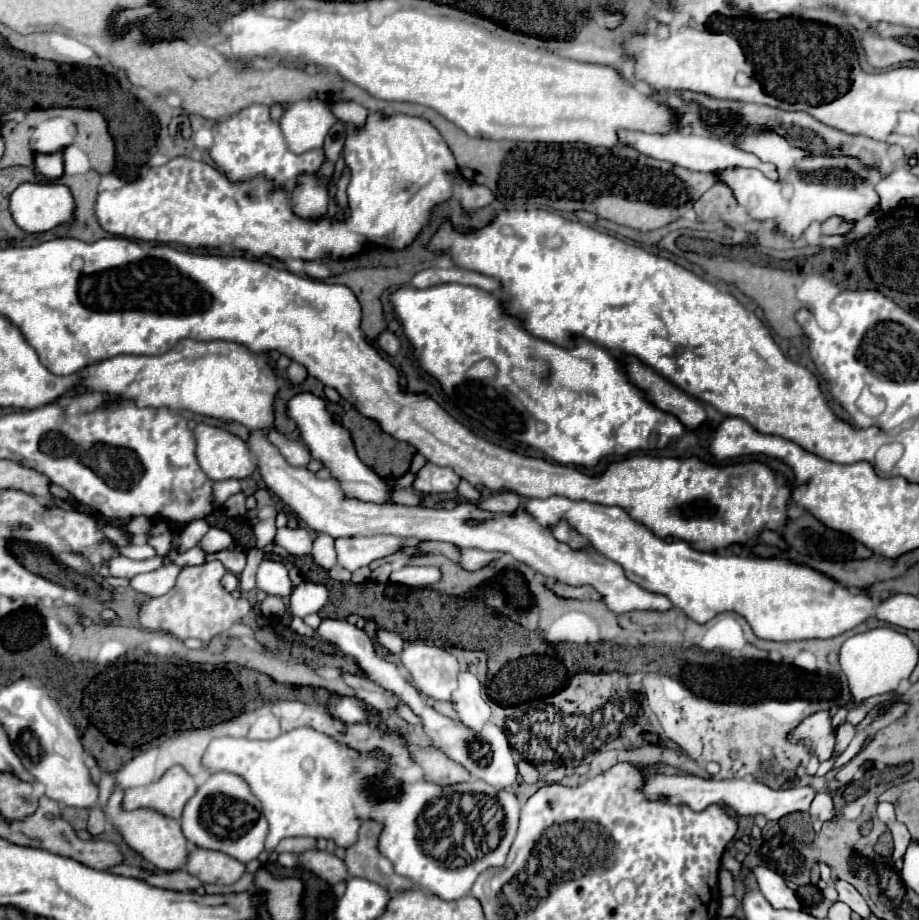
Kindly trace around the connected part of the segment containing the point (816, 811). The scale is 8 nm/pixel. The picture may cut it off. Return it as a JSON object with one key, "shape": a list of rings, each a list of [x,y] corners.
{"shape":[[[819,792],[817,798],[813,800],[813,806],[809,810],[811,816],[819,816],[821,822],[829,822],[837,816],[837,810],[835,810],[835,804],[833,804],[833,798],[831,794],[827,792]]]}

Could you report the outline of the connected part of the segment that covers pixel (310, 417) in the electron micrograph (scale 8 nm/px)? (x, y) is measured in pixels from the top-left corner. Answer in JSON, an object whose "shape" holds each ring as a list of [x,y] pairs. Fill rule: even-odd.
{"shape":[[[309,392],[293,396],[293,400],[289,402],[289,416],[297,422],[301,430],[301,438],[307,444],[311,456],[321,460],[325,468],[331,470],[333,478],[341,482],[341,488],[345,490],[345,494],[349,494],[351,498],[361,498],[365,502],[387,502],[389,500],[389,486],[359,460],[351,434],[331,418],[331,414],[325,410],[323,398],[317,398]]]}

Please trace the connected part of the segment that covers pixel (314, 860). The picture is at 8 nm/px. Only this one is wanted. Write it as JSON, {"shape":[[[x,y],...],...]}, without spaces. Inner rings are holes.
{"shape":[[[309,850],[299,854],[301,864],[315,872],[321,880],[329,882],[331,886],[337,882],[347,880],[347,866],[343,864],[343,860],[339,860],[335,854],[329,852],[319,852],[319,850]]]}

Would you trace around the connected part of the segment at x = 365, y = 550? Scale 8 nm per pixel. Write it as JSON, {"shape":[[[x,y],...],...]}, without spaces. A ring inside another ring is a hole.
{"shape":[[[387,534],[377,536],[353,536],[353,538],[337,538],[335,550],[339,556],[339,566],[355,572],[361,566],[369,566],[373,560],[381,560],[393,554],[397,548],[407,548],[407,554],[415,550],[417,538],[397,538]]]}

